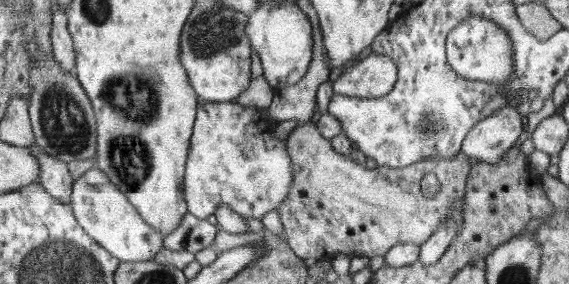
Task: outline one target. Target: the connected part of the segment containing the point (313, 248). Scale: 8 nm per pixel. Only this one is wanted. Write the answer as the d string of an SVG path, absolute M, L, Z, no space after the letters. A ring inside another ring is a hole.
M310 119L297 124L287 138L294 180L288 198L278 209L284 223L286 237L300 258L331 258L341 252L348 256L385 256L398 244L424 245L436 229L450 217L460 218L463 210L464 184L468 176L466 155L458 151L453 159L438 157L436 160L420 161L404 168L366 168L350 159L349 155L335 151L333 143L320 133L319 125ZM433 171L441 184L441 191L428 198L422 194L422 180Z

